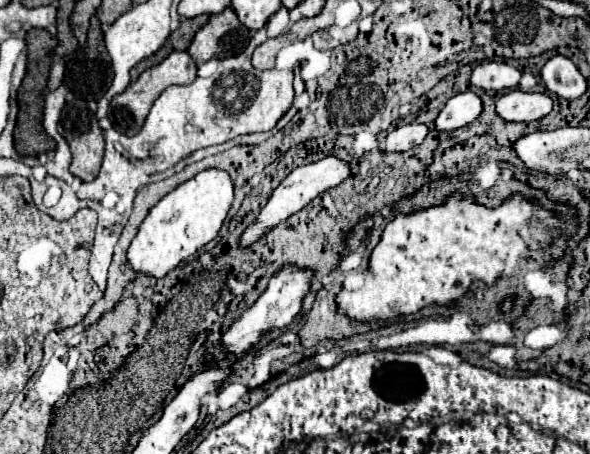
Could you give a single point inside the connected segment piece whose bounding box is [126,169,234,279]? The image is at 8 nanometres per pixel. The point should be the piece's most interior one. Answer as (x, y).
(184, 221)

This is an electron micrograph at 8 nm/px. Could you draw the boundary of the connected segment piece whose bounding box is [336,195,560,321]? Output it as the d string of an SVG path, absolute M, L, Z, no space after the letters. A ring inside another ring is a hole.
M454 195L446 201L446 205L414 211L410 215L400 215L386 225L380 243L370 255L366 285L360 291L342 289L336 297L338 309L356 321L376 321L376 319L390 319L398 315L410 315L432 303L452 305L458 297L462 297L470 289L470 285L476 279L492 285L502 277L502 274L508 274L509 266L514 270L515 264L520 261L520 242L516 237L518 230L522 233L528 249L546 249L558 237L560 221L556 215L546 213L538 205L526 203L520 195L510 197L504 205L496 209L488 209L484 205L478 205L474 199L462 199ZM509 239L514 241L514 248L506 248L509 246L507 244Z

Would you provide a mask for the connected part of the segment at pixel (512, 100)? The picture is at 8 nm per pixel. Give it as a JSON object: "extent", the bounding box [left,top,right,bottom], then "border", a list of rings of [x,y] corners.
{"extent":[496,91,552,123],"border":[[[510,91],[496,101],[496,113],[504,121],[530,123],[546,117],[552,111],[552,99],[544,93]]]}

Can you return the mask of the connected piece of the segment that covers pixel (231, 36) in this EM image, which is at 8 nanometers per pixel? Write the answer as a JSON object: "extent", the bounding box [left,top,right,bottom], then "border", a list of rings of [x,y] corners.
{"extent":[188,7,250,65],"border":[[[228,7],[226,11],[212,15],[210,21],[196,33],[188,53],[196,65],[210,59],[234,57],[242,53],[242,49],[250,43],[250,37],[250,29],[246,29]]]}

